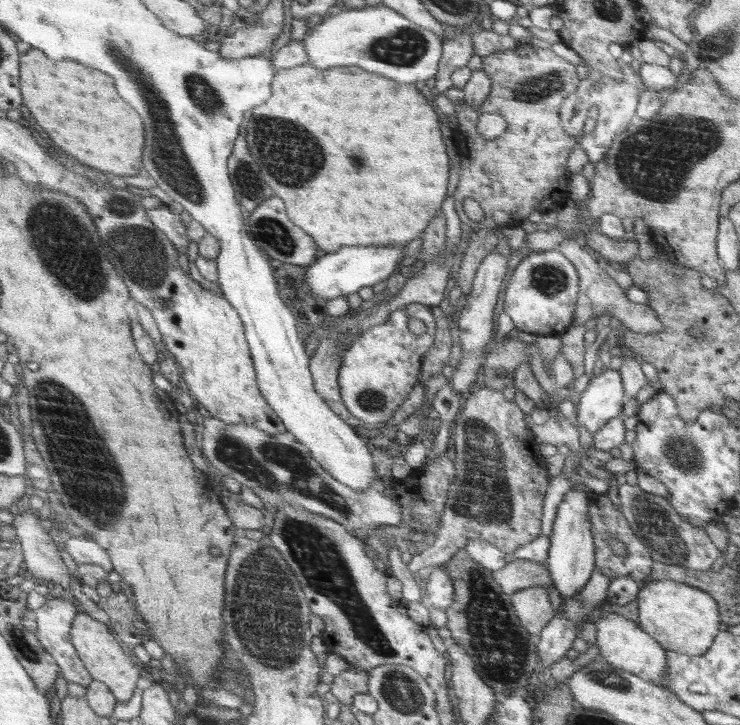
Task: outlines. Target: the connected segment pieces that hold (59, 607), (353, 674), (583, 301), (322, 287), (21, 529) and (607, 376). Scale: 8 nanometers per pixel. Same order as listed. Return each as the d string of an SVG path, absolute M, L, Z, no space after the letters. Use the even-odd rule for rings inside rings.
M67 596L46 601L43 606L35 610L37 622L35 635L42 644L42 648L54 657L56 665L66 681L88 687L92 680L92 674L86 670L85 662L78 657L76 647L72 643L72 620L77 618L76 614L78 614L78 608L72 602L68 602Z
M352 667L342 674L336 675L330 686L330 692L342 705L352 705L354 696L367 693L367 684L370 678L368 671Z
M571 237L564 239L556 250L569 258L577 267L580 276L580 292L574 326L583 326L588 320L598 319L599 316L606 314L620 321L622 326L629 331L648 334L663 330L661 322L658 321L656 314L648 308L648 305L634 303L627 299L622 288L606 273L602 264L596 260L594 254L587 247L583 248Z
M356 246L356 248L340 248L340 250L326 253L306 270L306 282L311 288L311 297L325 301L357 292L364 287L373 287L386 281L393 270L401 264L404 258L404 248L400 246Z
M32 509L24 511L16 515L12 523L22 547L23 564L36 582L58 583L66 595L71 592L68 567L53 538L36 520L36 514Z
M605 368L581 392L576 411L577 426L596 434L611 418L621 414L627 402L621 373Z

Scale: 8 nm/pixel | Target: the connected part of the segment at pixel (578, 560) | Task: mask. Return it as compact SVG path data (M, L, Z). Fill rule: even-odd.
M571 488L560 502L557 515L553 522L553 529L549 536L550 548L546 560L546 568L550 571L553 584L561 592L562 598L573 599L580 595L582 588L588 584L594 570L594 551L596 545L592 542L590 532L590 518L588 518L588 498L583 490Z

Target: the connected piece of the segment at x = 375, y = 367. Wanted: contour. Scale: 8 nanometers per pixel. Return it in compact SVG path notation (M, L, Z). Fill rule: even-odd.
M414 303L404 306L404 309L394 311L388 317L388 321L363 332L348 346L348 350L342 354L343 361L339 368L338 382L341 399L348 412L353 416L354 421L358 424L373 427L376 426L376 422L387 422L394 416L394 412L402 406L402 402L410 394L412 386L418 382L416 374L419 373L420 358L424 356L426 350L431 349L434 335L434 316L430 312L430 307L424 306L422 303ZM410 318L416 318L423 322L427 328L426 333L422 335L410 333L408 328Z

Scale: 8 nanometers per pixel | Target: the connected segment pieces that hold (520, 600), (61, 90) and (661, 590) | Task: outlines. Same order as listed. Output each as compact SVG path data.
M533 586L518 589L513 596L514 610L521 617L526 630L535 637L549 624L555 615L555 610L550 605L548 589L541 586Z
M32 47L22 54L22 84L26 84L24 106L64 152L115 179L142 171L142 120L118 96L108 74L74 60L48 60L42 50Z
M649 580L642 583L636 601L640 625L665 651L688 657L700 656L713 646L717 634L722 632L720 605L704 589L674 580Z

